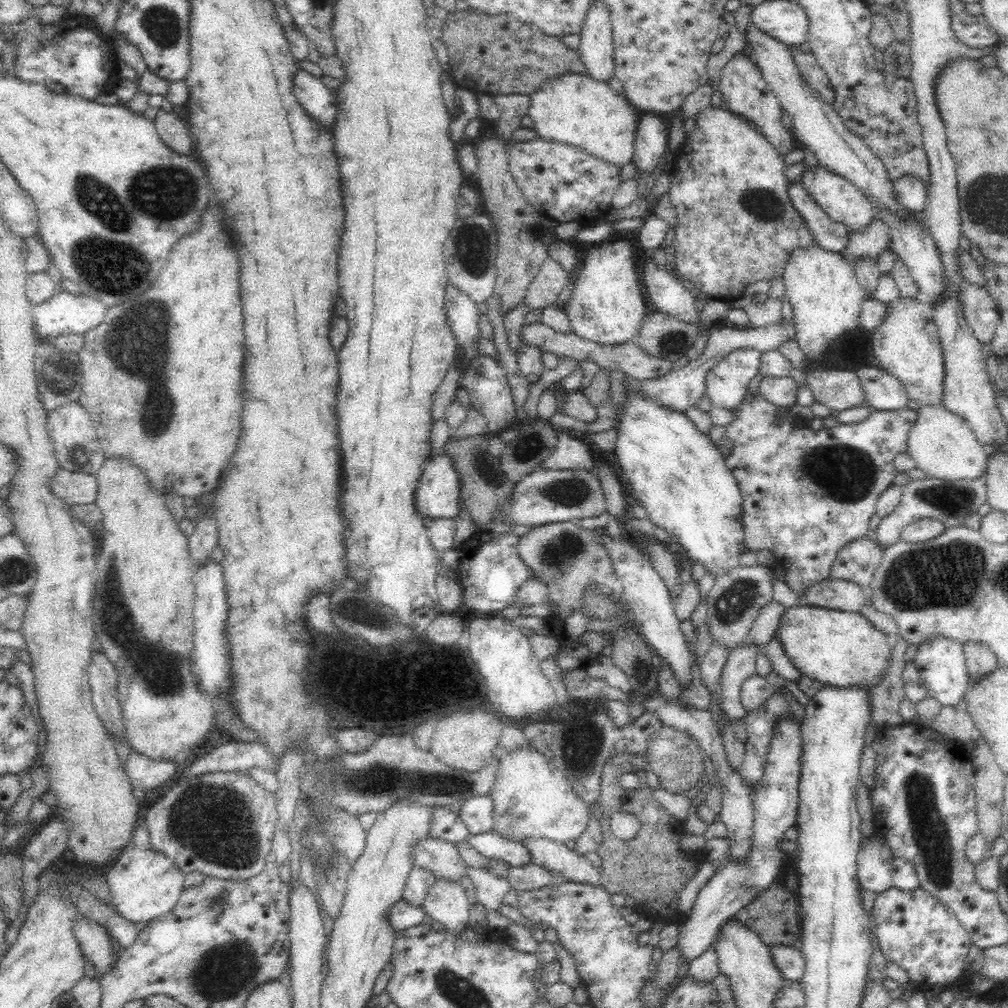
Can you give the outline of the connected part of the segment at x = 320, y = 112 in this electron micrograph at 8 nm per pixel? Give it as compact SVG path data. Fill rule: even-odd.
M300 68L296 71L293 86L294 94L304 110L322 126L332 128L337 114L336 90L327 88L321 78Z

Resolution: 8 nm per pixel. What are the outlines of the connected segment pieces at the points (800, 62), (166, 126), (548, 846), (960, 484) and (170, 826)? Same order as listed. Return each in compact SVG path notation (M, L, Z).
M799 47L791 48L791 53L802 79L805 80L810 88L816 90L828 105L834 104L836 93L831 88L830 79L818 64L814 54L800 51Z
M160 111L153 124L165 146L181 156L182 154L192 154L192 135L188 133L184 119L179 118L172 111Z
M528 838L520 842L528 849L532 857L530 862L561 875L566 881L602 887L599 869L594 868L586 857L578 855L574 849L570 850L564 844L546 838Z
M985 474L975 481L944 481L930 477L923 480L909 479L906 486L903 486L900 504L875 528L876 540L884 547L894 544L901 540L905 526L922 518L940 521L946 529L964 525L969 514L978 513L978 508L987 503L985 482Z
M244 771L236 772L213 772L203 774L197 777L189 778L183 781L178 787L172 787L167 790L159 799L154 801L141 813L141 822L146 825L150 835L149 848L156 853L162 853L164 856L172 859L174 864L178 865L182 874L186 877L189 873L194 871L201 872L204 877L216 877L221 879L230 879L234 881L248 880L264 870L266 856L271 852L271 843L273 842L275 824L278 820L277 800L275 796L266 791L260 786L252 777L248 777Z

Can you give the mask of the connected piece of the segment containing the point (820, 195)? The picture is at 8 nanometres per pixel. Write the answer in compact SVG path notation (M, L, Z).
M816 165L811 169L806 168L801 183L816 201L819 208L833 222L846 226L850 233L862 232L872 224L872 220L875 218L872 203L846 178L836 175L828 169L820 167L820 165Z

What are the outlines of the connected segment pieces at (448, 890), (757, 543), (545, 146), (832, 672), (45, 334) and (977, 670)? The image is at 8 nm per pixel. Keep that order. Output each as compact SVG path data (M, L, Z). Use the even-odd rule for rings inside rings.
M437 878L422 905L428 916L444 925L446 931L463 933L469 927L471 903L456 881Z
M756 394L754 398L746 395L745 399L741 402L739 407L733 410L735 419L725 428L726 438L732 441L732 450L724 456L725 465L730 469L734 478L738 481L743 496L743 513L741 514L743 529L744 529L744 542L745 550L759 551L763 548L772 550L772 554L778 561L780 566L786 571L787 586L794 592L794 596L802 596L804 592L813 585L825 581L829 576L834 559L838 555L838 550L846 546L848 542L860 538L860 536L867 535L868 522L870 517L875 513L875 506L878 497L889 487L894 484L894 479L898 474L895 467L895 458L897 454L906 453L908 450L908 433L916 419L918 418L917 412L908 408L895 411L873 410L868 418L856 424L839 424L830 429L818 430L813 432L809 424L804 422L796 422L789 414L783 421L778 421L776 417L780 414L780 407L768 402L762 395Z
M539 138L530 142L509 142L509 169L513 179L520 187L523 197L539 213L541 219L549 218L560 223L576 222L581 227L595 224L611 211L611 202L621 183L620 169L600 158L594 158L584 150Z
M796 606L785 610L777 630L788 658L802 675L820 682L822 688L869 690L883 681L891 665L893 640L883 634L862 613Z
M59 289L46 302L33 308L32 323L34 323L35 334L40 340L58 335L83 335L87 330L98 326L106 316L106 312L106 305L96 298L90 298L84 293L76 296Z
M964 643L963 651L965 654L967 673L972 683L979 681L982 677L987 677L988 673L993 673L1000 667L996 654L984 643Z

